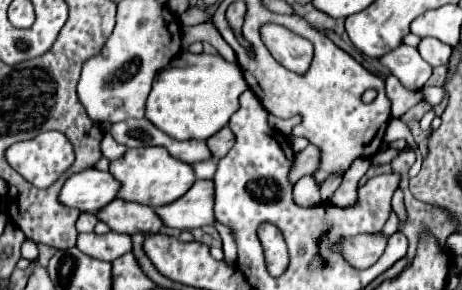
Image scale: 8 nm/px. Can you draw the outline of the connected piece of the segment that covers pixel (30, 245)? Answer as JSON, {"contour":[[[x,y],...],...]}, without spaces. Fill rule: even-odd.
{"contour":[[[27,238],[27,240],[23,242],[23,246],[21,246],[21,256],[27,258],[27,260],[31,260],[31,262],[37,262],[37,258],[39,258],[39,250],[37,250],[35,240]]]}

